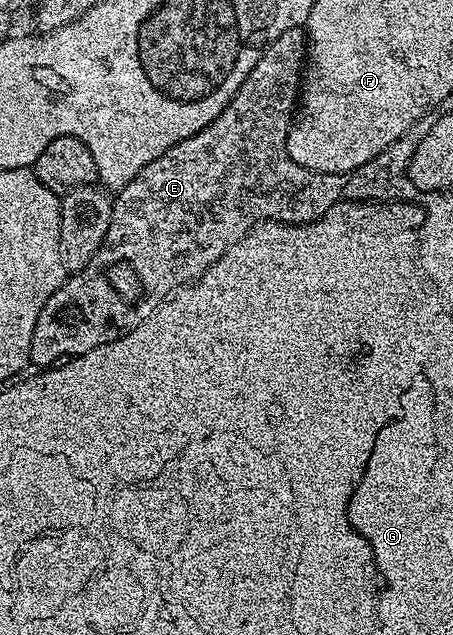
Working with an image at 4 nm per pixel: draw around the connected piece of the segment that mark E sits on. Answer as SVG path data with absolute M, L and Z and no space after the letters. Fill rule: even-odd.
M301 27L284 29L276 41L272 41L262 51L260 61L252 65L246 74L245 81L240 89L228 101L226 108L204 129L200 129L192 137L172 145L161 155L156 157L128 185L117 192L113 200L114 208L108 225L108 233L96 249L98 263L90 263L87 267L77 268L67 274L66 279L48 297L44 309L40 309L40 317L36 317L36 329L32 333L30 346L30 363L38 369L55 366L75 355L88 353L88 349L96 349L108 341L116 341L124 333L140 325L158 307L161 299L167 298L177 287L193 284L207 269L219 259L223 253L248 229L259 226L268 219L279 219L294 223L294 215L290 209L300 211L296 213L296 223L312 221L313 215L320 208L327 208L334 204L345 204L356 189L354 181L371 181L377 183L390 176L399 176L407 172L410 159L417 151L417 145L425 137L426 131L432 128L435 121L433 114L420 117L410 128L388 149L384 149L372 161L360 165L354 171L344 175L322 175L314 171L314 183L320 178L320 191L316 192L316 201L300 201L300 203L278 203L278 201L250 201L250 199L290 199L290 163L286 148L286 132L292 126L292 116L296 111L296 104L300 99L300 84L304 79L304 64L308 58L308 35ZM114 267L125 268L130 271L134 280L138 280L147 290L146 299L114 299Z

